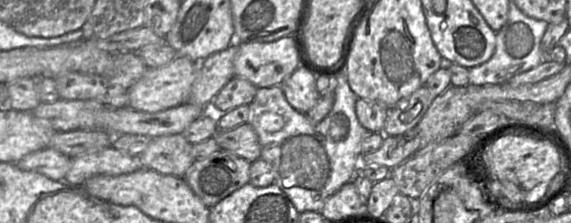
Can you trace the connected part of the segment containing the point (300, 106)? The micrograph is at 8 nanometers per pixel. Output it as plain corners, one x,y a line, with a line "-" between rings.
299,66
281,84
286,100
300,113
306,114
320,97
316,89
316,78
317,76

